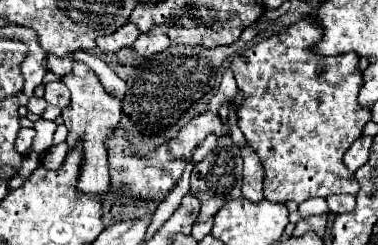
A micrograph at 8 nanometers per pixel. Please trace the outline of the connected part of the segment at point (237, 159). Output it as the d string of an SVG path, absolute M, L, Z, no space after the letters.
M221 136L217 148L205 156L205 160L197 162L191 172L191 194L201 202L201 210L197 216L197 224L213 218L221 206L229 200L241 198L241 172L243 172L243 158L241 150L231 142L229 136Z

